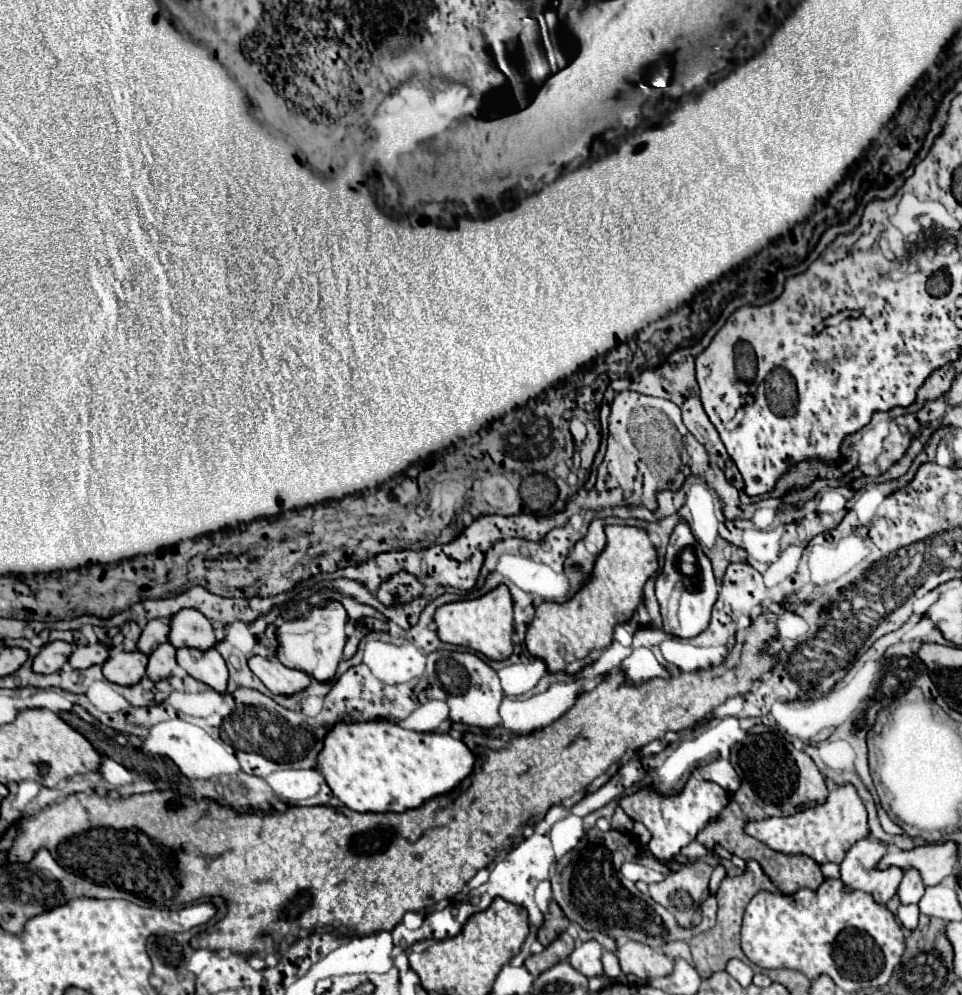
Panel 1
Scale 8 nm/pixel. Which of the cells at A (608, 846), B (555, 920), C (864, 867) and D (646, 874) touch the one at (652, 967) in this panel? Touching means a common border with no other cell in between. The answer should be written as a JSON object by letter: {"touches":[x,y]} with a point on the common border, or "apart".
{"A":{"touches":[644,944]},"B":"apart","C":"apart","D":"apart"}

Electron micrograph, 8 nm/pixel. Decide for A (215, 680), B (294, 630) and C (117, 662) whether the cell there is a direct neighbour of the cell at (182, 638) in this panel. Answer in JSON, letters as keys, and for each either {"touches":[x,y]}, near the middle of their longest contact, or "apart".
{"A":{"touches":[195,649]},"B":"apart","C":"apart"}

